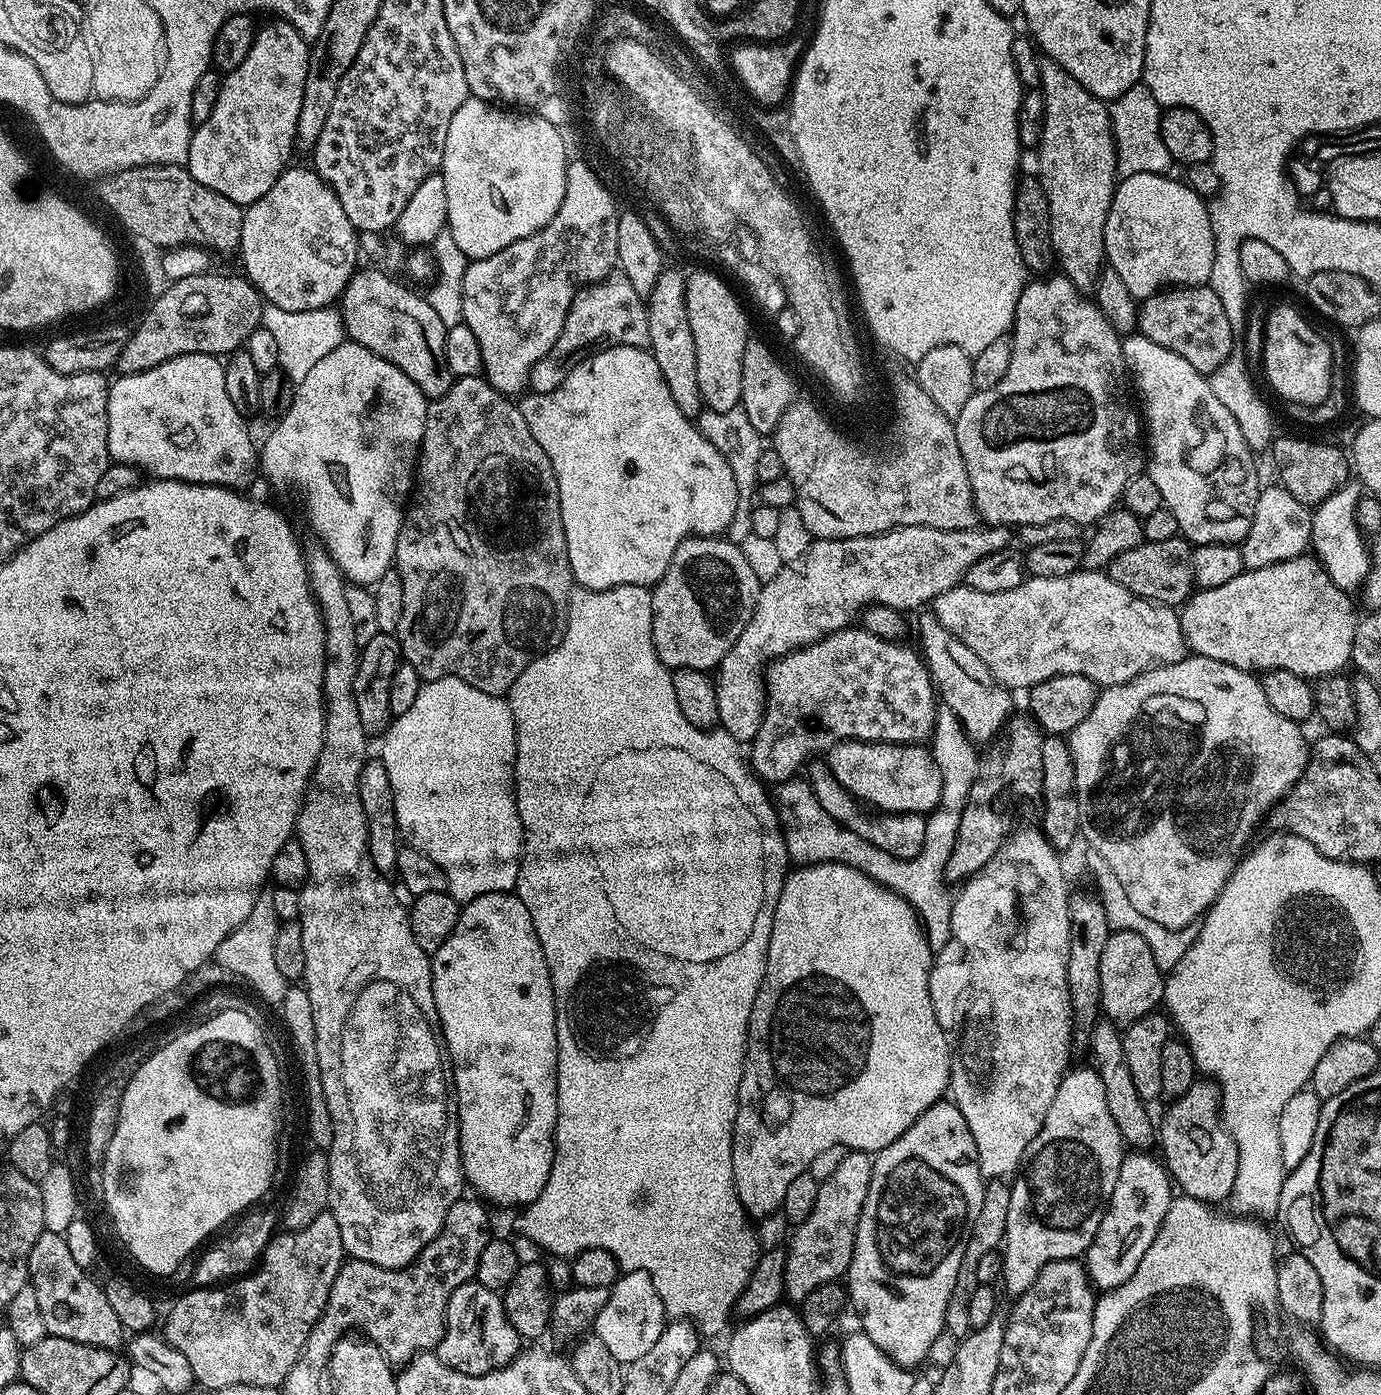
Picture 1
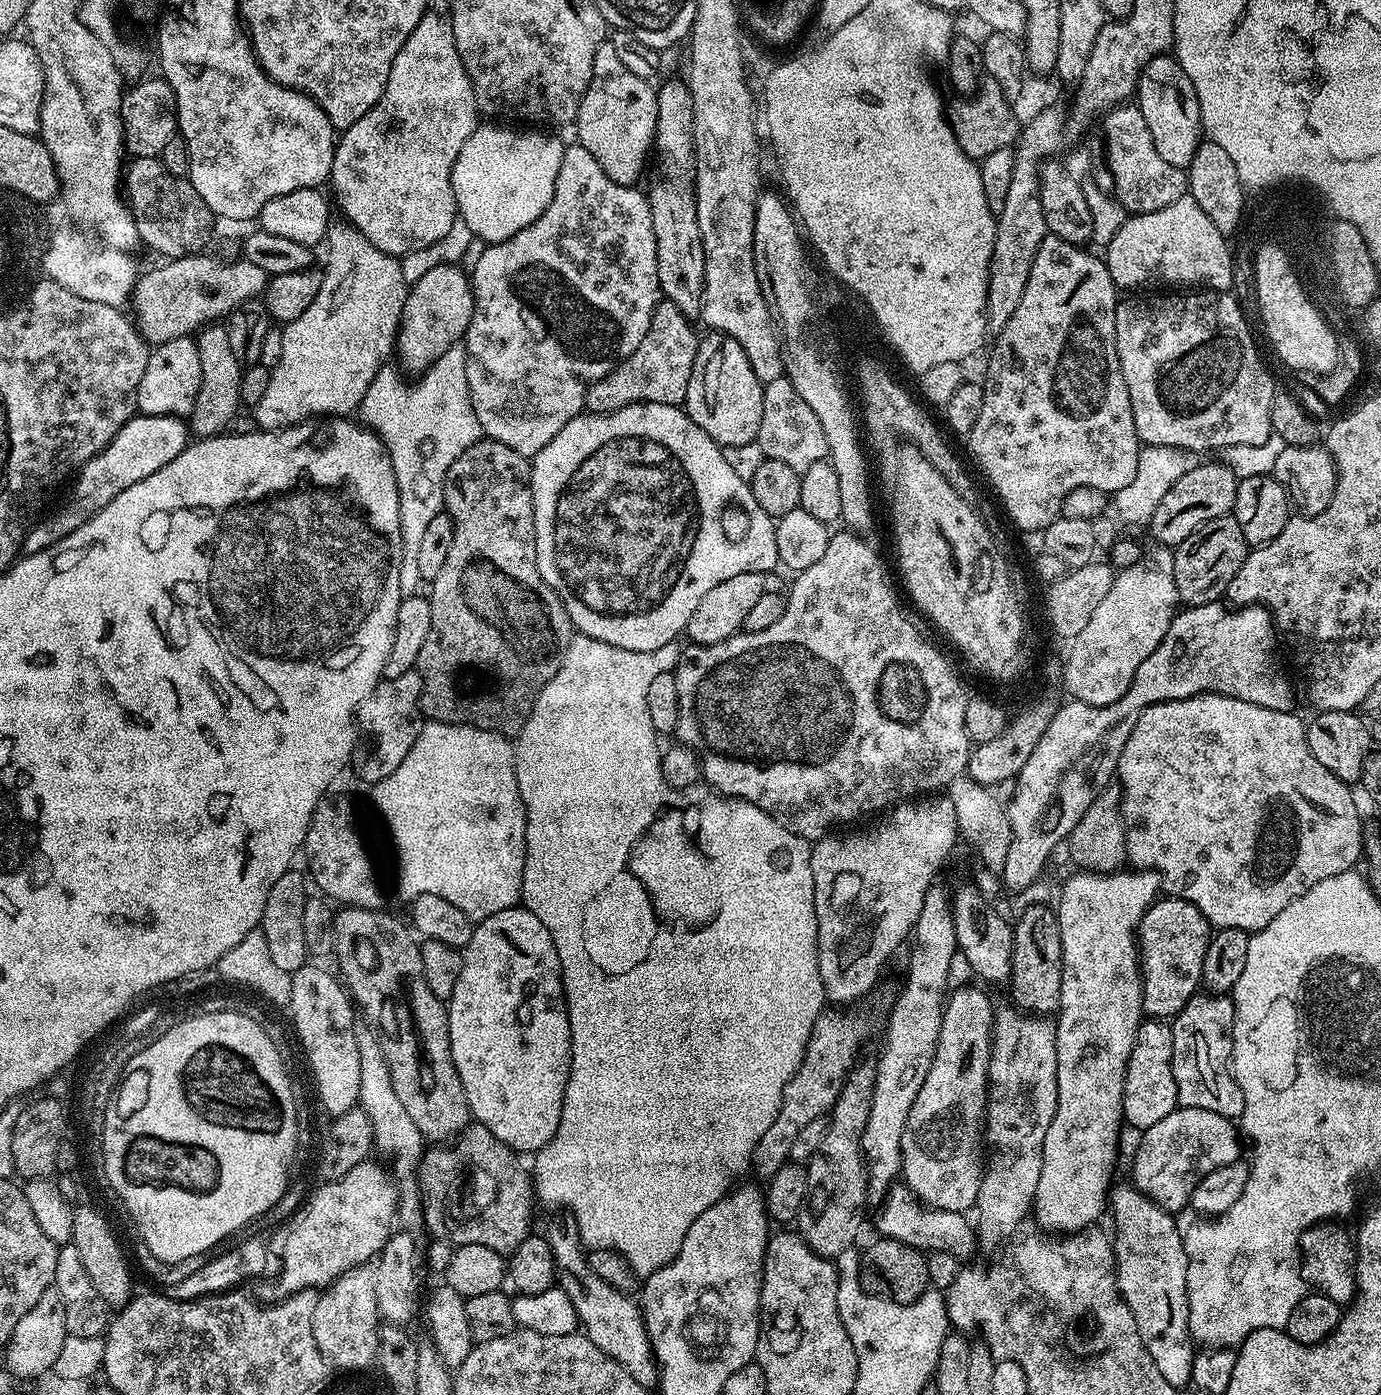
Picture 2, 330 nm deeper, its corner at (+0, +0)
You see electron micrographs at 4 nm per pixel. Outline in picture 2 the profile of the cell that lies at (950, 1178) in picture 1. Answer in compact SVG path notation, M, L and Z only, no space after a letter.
M960 988L947 997L942 1018L942 1030L938 1034L938 1046L934 1050L934 1062L930 1062L930 1074L910 1106L910 1118L906 1118L906 1130L902 1134L902 1176L912 1193L930 1208L968 1210L976 1203L978 1186L986 1167L984 1141L984 1111L988 1105L988 1061L992 1058L992 1000L980 988Z

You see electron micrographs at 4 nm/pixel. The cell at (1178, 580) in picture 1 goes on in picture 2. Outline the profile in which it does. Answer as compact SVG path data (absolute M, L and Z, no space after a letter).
M1229 514L1198 526L1190 538L1175 545L1174 551L1174 582L1179 599L1185 605L1195 606L1219 601L1227 593L1234 574L1238 574L1248 557L1250 546L1244 540L1242 526L1238 526L1235 515Z

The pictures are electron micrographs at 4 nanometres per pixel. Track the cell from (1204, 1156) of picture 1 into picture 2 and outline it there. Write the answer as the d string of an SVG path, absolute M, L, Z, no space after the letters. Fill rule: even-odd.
M1197 994L1171 1021L1174 1038L1172 1069L1176 1098L1184 1106L1243 1105L1244 1093L1232 1078L1232 1027L1234 1010L1228 994ZM1204 995L1204 996L1203 996Z

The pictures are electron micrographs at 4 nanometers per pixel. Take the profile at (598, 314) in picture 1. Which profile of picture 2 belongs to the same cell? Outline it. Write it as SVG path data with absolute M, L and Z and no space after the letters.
M661 299L652 315L650 330L646 330L646 338L638 342L638 350L621 360L610 374L595 380L588 387L585 409L592 414L603 414L646 402L683 405L698 343L698 335L692 329L692 324L693 321L684 316L674 302Z

